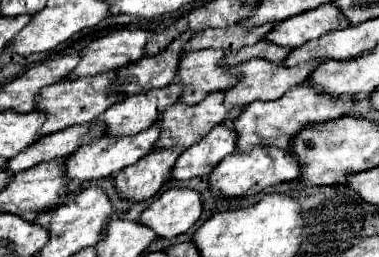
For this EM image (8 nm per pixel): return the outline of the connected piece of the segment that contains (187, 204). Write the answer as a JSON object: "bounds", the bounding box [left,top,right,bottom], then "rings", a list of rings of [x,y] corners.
{"bounds":[140,188,202,238],"rings":[[[170,188],[144,210],[140,222],[154,228],[160,238],[188,232],[202,214],[202,194],[192,188]]]}

